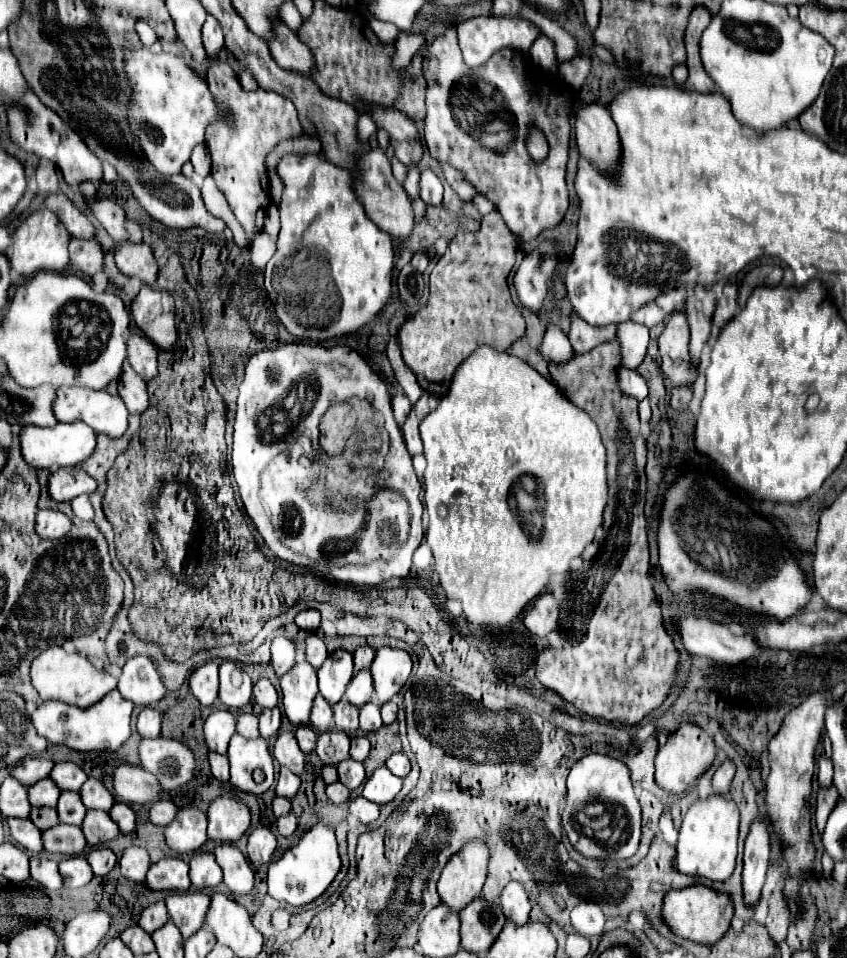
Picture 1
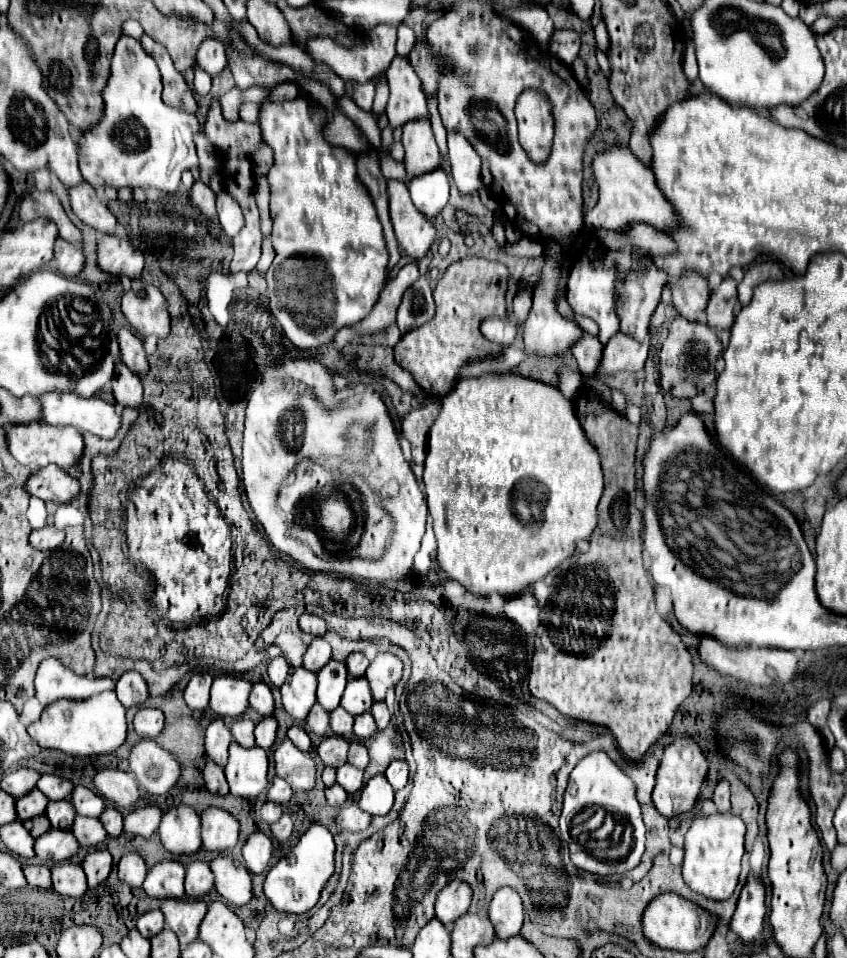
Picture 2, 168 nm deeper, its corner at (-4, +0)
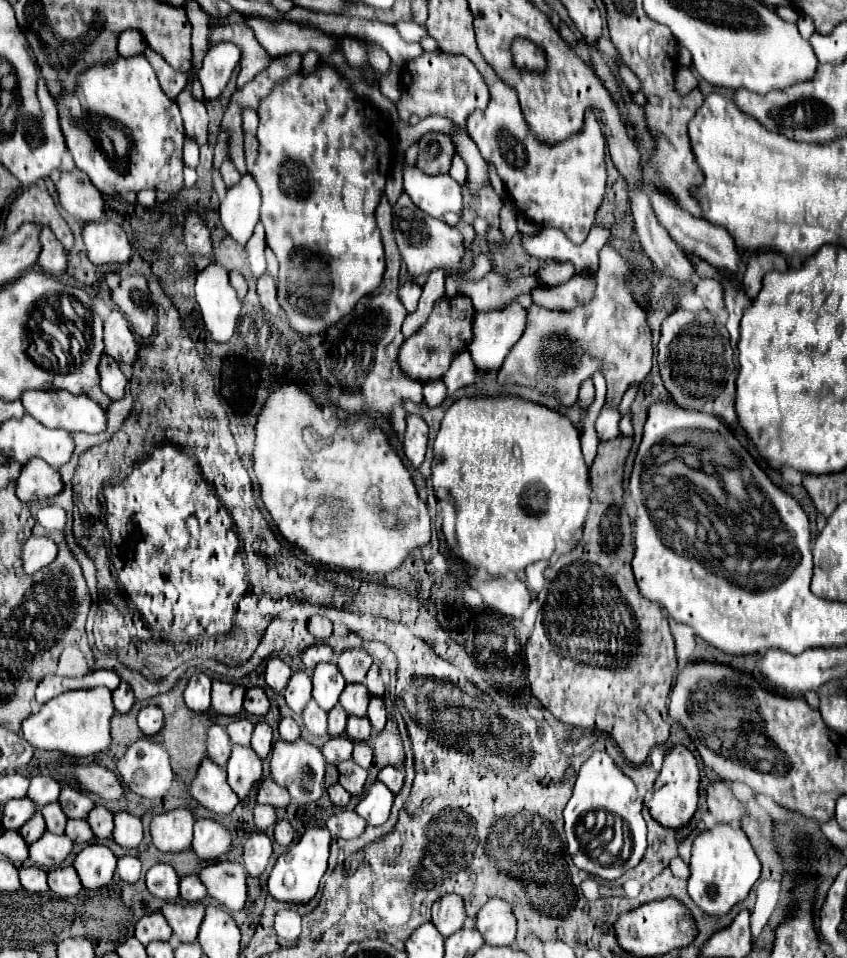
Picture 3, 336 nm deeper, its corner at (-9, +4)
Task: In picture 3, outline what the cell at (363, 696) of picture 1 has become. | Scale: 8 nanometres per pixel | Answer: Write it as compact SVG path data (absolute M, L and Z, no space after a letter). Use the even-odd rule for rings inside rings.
M346 684L344 692L340 694L340 706L346 710L346 714L354 716L366 716L370 694L364 684Z

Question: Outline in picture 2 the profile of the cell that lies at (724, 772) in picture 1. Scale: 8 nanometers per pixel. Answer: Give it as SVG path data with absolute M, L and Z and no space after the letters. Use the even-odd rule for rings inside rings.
M719 780L715 792L713 792L713 800L717 804L719 812L729 812L731 804L729 804L729 782L727 780Z

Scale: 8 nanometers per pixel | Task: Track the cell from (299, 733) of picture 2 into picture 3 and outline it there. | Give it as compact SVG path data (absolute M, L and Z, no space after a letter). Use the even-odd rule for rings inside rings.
M280 718L278 722L278 734L282 740L288 740L288 742L294 742L300 738L300 726L296 724L294 718Z

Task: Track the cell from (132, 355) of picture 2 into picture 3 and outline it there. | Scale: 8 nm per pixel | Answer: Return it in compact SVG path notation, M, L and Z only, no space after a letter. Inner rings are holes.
M112 310L104 320L104 354L110 354L120 366L130 366L136 360L136 352L138 346L126 318L118 310Z

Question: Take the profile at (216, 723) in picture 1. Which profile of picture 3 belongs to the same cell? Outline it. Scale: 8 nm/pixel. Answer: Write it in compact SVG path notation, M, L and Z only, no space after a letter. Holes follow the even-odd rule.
M214 724L210 730L208 730L208 756L214 764L218 764L220 768L226 766L228 758L230 758L230 752L232 752L232 744L230 744L230 738L226 734L226 730L218 724Z

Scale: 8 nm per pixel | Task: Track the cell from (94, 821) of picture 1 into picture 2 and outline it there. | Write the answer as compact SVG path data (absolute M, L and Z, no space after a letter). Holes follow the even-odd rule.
M77 816L73 822L73 834L79 840L79 844L83 848L89 846L99 846L101 842L105 842L109 838L109 834L105 834L105 828L101 826L99 818L85 818L85 816Z

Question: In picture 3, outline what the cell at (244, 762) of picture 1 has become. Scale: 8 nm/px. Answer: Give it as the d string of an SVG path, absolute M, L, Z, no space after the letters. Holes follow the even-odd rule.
M234 746L226 772L230 788L238 794L240 800L244 800L254 782L258 782L262 776L262 760L250 746Z

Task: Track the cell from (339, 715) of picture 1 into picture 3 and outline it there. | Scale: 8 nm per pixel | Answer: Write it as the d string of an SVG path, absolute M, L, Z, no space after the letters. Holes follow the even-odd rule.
M334 706L330 712L328 712L328 734L332 738L336 736L342 736L344 730L346 730L346 712L342 710L342 706Z

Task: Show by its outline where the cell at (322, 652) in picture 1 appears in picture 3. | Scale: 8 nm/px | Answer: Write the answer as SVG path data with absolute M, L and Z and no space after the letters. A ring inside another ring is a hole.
M318 642L318 644L312 644L310 648L306 648L302 652L302 664L304 668L308 670L314 670L320 662L332 662L334 660L334 654L332 654L332 648L324 642Z

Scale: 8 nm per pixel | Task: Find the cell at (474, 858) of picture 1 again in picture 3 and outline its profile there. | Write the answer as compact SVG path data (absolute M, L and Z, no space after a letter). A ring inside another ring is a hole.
M446 894L438 902L434 902L432 922L434 926L438 926L438 932L444 934L444 938L460 930L464 920L466 920L466 912L464 912L464 902L460 896Z

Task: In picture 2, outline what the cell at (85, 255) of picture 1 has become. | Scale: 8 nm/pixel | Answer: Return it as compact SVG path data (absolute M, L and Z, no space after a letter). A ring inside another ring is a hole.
M57 238L55 242L55 268L65 278L79 278L85 270L85 252L79 244Z

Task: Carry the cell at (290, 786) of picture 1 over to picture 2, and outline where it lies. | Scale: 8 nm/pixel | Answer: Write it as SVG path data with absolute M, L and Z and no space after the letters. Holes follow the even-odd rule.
M273 778L273 784L267 792L267 800L273 800L273 802L279 802L279 804L287 804L293 796L293 788L283 780L283 778Z

